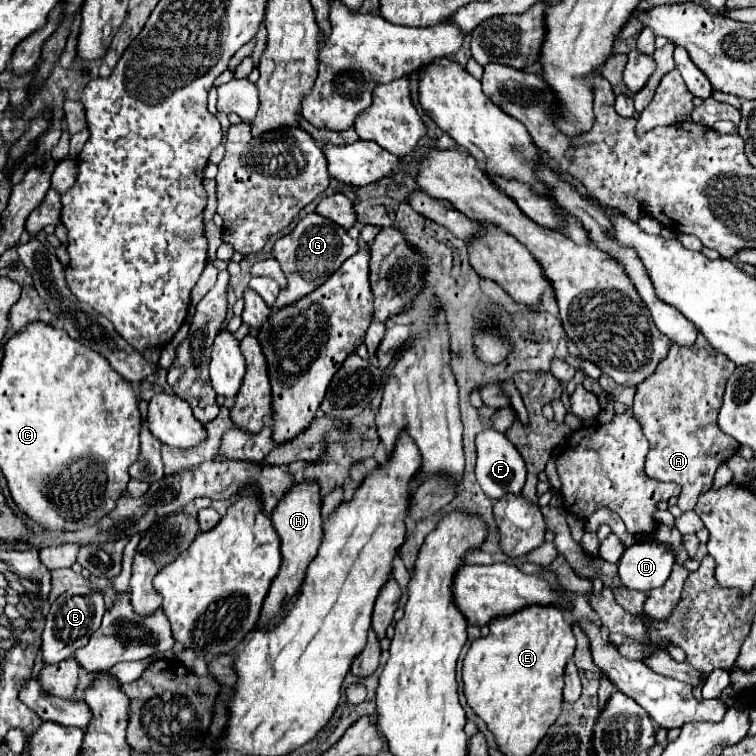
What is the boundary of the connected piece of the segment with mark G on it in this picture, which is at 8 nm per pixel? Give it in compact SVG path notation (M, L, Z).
M316 212L306 214L294 226L294 230L290 234L278 238L274 248L272 248L272 256L280 262L282 272L288 280L288 286L280 292L274 306L276 308L286 308L286 306L294 304L294 300L300 300L302 296L308 296L310 292L314 292L314 288L324 284L328 280L328 276L334 274L346 258L350 258L356 252L358 252L358 242L352 240L342 226L334 224L332 220L328 220L328 218L324 218Z

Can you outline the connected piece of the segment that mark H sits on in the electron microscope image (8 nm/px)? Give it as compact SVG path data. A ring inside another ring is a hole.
M300 480L296 486L290 488L290 492L286 492L282 504L278 504L272 512L272 524L280 536L280 542L282 542L282 566L280 566L280 572L278 576L274 578L270 590L268 590L268 596L264 600L264 606L262 606L262 612L260 612L260 620L258 624L254 626L254 630L258 628L268 628L270 622L272 622L272 616L278 616L284 608L284 604L294 596L298 594L298 590L302 588L302 580L306 578L306 568L308 564L316 558L316 552L318 552L318 546L322 542L322 518L320 518L320 492L318 492L318 484L316 482L306 482L306 480Z

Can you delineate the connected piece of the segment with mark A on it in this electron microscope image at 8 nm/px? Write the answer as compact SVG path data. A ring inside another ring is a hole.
M698 334L698 340L692 348L680 348L672 346L668 356L658 364L658 368L642 382L636 386L636 396L634 396L634 408L632 414L640 422L646 440L650 442L650 452L646 456L646 474L654 480L660 482L676 482L680 484L682 492L678 496L678 508L680 510L692 510L698 502L698 496L706 490L710 490L712 480L716 470L736 454L740 444L732 438L726 436L718 428L718 408L722 406L722 396L724 396L725 386L734 372L736 364L728 360L726 356L716 352L710 346L710 342Z

